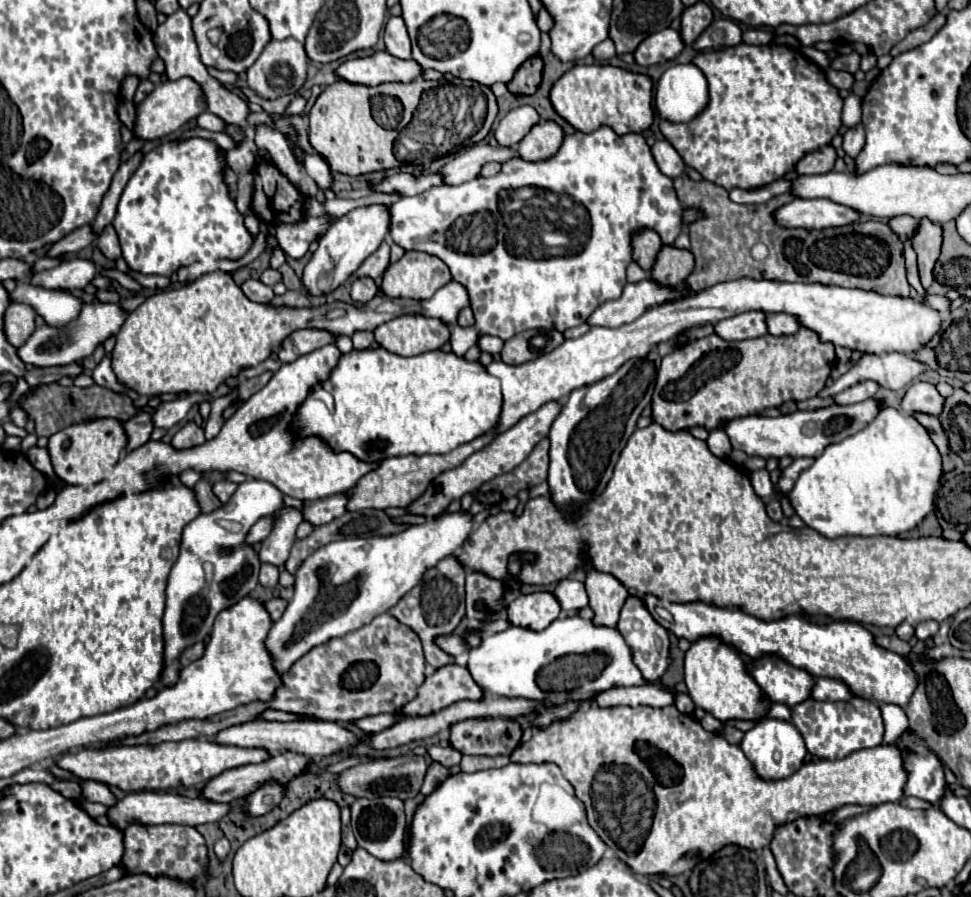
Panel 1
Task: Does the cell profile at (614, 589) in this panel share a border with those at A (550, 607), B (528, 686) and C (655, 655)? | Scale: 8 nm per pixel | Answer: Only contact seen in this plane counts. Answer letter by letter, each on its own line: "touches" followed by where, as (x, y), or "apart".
A: apart
B: touches (602, 624)
C: touches (621, 609)

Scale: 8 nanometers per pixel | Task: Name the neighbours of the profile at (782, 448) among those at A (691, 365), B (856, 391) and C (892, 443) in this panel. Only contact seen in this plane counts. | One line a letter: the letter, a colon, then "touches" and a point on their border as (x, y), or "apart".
A: touches (738, 417)
B: touches (856, 402)
C: touches (870, 422)

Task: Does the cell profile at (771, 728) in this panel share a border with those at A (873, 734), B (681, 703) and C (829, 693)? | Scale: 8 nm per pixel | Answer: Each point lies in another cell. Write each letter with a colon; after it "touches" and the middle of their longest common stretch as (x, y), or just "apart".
A: touches (801, 734)
B: apart
C: apart

